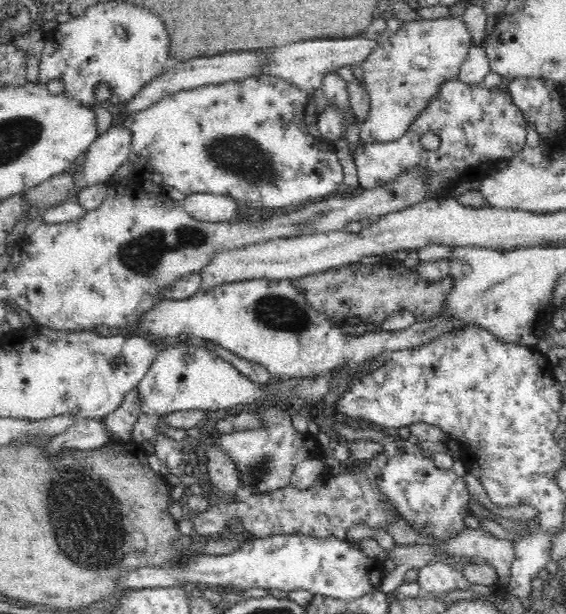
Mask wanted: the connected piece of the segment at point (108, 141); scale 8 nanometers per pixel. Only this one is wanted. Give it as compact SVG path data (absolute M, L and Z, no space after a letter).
M124 125L111 126L100 134L88 148L81 170L74 173L76 185L72 191L73 201L77 193L89 185L112 182L112 175L130 157L132 151L132 132Z

